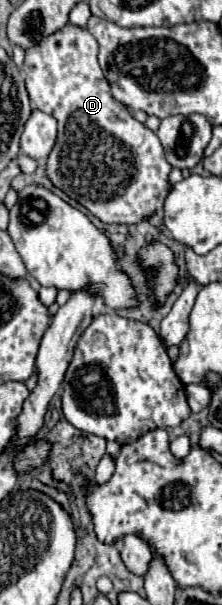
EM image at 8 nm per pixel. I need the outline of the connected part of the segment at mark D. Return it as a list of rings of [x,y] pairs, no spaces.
[[[67,22],[61,30],[25,50],[21,70],[33,106],[45,114],[49,112],[59,122],[59,136],[47,160],[47,176],[51,182],[107,224],[139,224],[147,216],[159,214],[169,192],[167,176],[171,164],[165,160],[157,134],[137,122],[131,112],[113,98],[109,82],[97,62],[97,40],[89,30]]]

